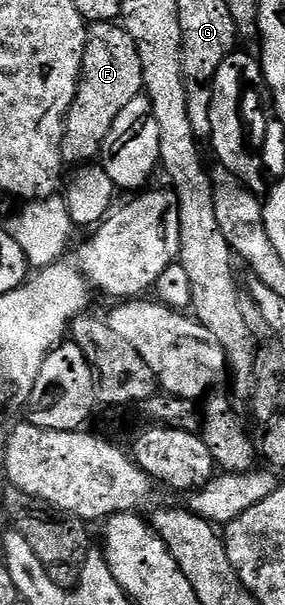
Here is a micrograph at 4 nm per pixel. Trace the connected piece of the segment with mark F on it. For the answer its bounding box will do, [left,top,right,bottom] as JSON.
[62,22,143,165]

